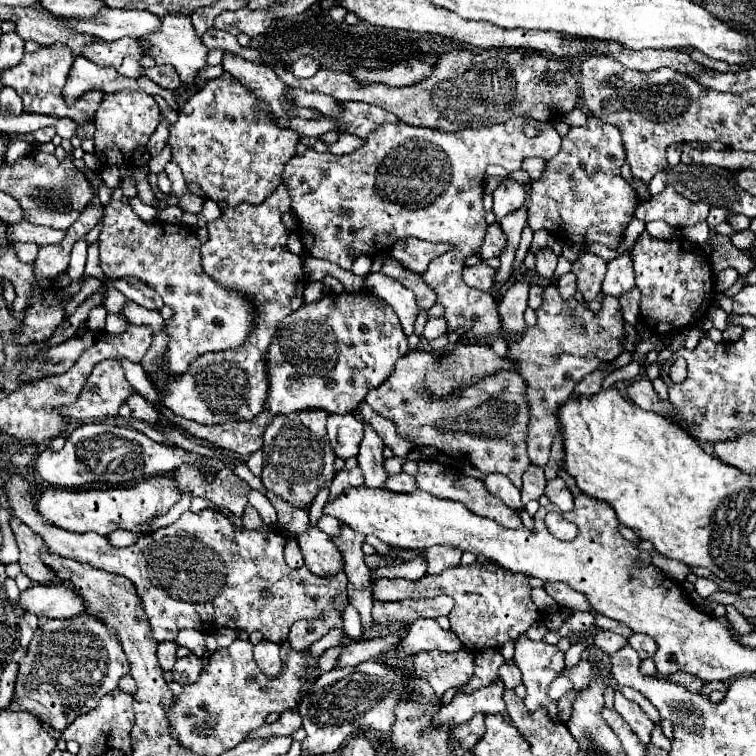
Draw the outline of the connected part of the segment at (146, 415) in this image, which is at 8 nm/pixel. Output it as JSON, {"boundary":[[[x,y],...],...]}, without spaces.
{"boundary":[[[138,393],[130,395],[130,399],[128,399],[128,407],[130,407],[134,419],[146,421],[146,423],[150,423],[150,425],[156,425],[156,423],[160,421],[160,415],[156,413],[156,409],[154,409],[144,397],[140,397]]]}

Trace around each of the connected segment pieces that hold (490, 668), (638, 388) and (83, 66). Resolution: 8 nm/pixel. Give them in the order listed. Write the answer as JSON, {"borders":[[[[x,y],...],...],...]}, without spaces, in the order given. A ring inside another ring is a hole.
{"borders":[[[[480,651],[480,653],[476,653],[476,657],[474,657],[474,677],[464,687],[458,687],[458,691],[474,691],[474,689],[488,685],[490,681],[496,681],[498,679],[498,667],[504,661],[506,659],[502,657],[500,651]]],[[[636,379],[634,383],[630,383],[626,387],[626,395],[640,409],[654,411],[654,413],[660,413],[664,417],[668,415],[668,403],[666,401],[658,401],[658,395],[656,395],[652,383],[646,381],[646,379]]],[[[76,57],[72,67],[70,67],[70,75],[68,81],[64,85],[64,101],[68,105],[76,103],[84,93],[88,91],[102,91],[102,93],[116,93],[116,91],[142,91],[148,93],[152,97],[162,97],[170,109],[178,111],[180,105],[176,101],[176,95],[172,91],[166,91],[162,87],[156,87],[156,83],[152,83],[148,77],[124,77],[118,71],[112,71],[110,67],[96,67],[92,65],[88,59]]]]}

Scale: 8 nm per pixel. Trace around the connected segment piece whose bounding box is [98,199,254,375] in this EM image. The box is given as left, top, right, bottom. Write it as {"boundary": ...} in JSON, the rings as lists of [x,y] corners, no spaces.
{"boundary":[[[124,201],[104,205],[100,245],[100,269],[106,277],[120,279],[134,275],[146,281],[174,313],[164,321],[168,345],[160,367],[164,375],[182,375],[190,363],[206,351],[224,351],[238,347],[248,337],[254,321],[254,305],[236,291],[214,283],[200,265],[200,241],[196,233],[178,223],[144,223]]]}

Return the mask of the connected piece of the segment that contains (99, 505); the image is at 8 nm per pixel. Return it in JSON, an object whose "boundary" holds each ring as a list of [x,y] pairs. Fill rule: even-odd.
{"boundary":[[[168,475],[150,477],[144,483],[136,483],[134,487],[114,487],[114,489],[86,489],[86,491],[70,491],[70,489],[46,489],[38,499],[36,507],[40,515],[44,515],[50,523],[74,533],[96,531],[98,535],[110,535],[116,529],[126,529],[136,535],[146,535],[156,517],[166,515],[172,505],[180,501],[180,489],[176,481]]]}

